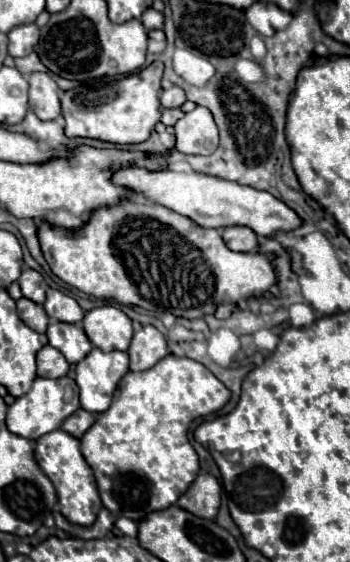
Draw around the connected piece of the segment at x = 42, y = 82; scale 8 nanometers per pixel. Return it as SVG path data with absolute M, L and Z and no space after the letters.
M47 73L29 75L29 105L43 121L49 121L61 115L59 87Z

